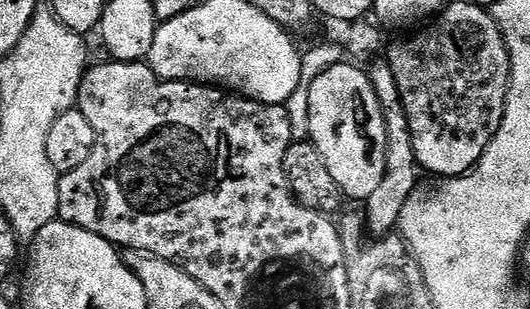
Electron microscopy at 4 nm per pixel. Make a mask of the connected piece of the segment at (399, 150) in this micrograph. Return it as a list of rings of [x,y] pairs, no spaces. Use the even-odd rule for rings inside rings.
[[[384,59],[380,60],[375,60],[369,66],[368,72],[385,116],[385,171],[384,179],[380,179],[380,187],[376,187],[376,191],[372,191],[372,195],[365,198],[364,201],[364,205],[366,205],[364,225],[369,232],[370,229],[374,232],[371,234],[375,238],[393,234],[398,229],[398,221],[402,218],[404,203],[408,203],[408,199],[420,185],[420,181],[418,181],[420,166],[416,159],[415,148],[412,147],[411,128],[408,127],[399,87],[396,86],[396,79],[389,62]]]

